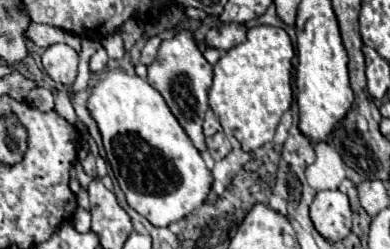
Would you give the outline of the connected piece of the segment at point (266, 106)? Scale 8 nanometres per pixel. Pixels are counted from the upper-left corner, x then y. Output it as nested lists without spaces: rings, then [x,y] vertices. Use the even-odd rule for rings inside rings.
[[[253,26],[247,40],[227,50],[215,68],[215,80],[209,92],[209,106],[219,118],[223,132],[239,140],[245,152],[253,152],[273,140],[275,128],[289,110],[293,100],[291,90],[291,60],[293,44],[289,34],[277,26]]]

